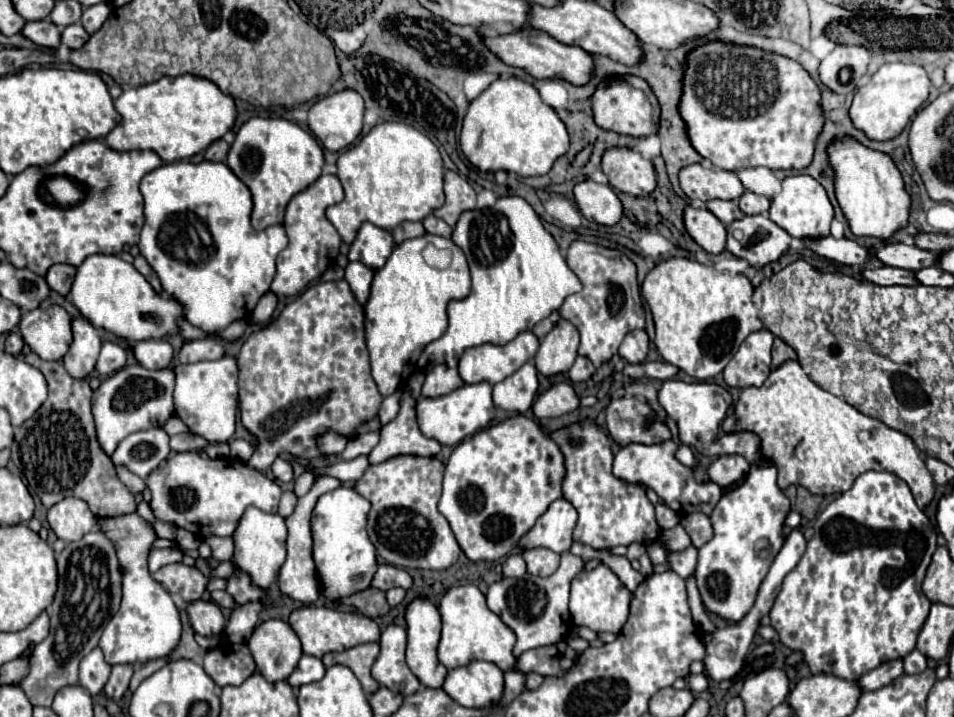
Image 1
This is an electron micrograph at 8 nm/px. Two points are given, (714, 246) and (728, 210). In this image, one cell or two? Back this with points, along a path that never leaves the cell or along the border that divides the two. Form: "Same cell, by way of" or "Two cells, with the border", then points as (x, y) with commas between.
Two cells, with the border (704, 204), (705, 208), (708, 211), (711, 211), (711, 214), (714, 214), (725, 226), (727, 226)

